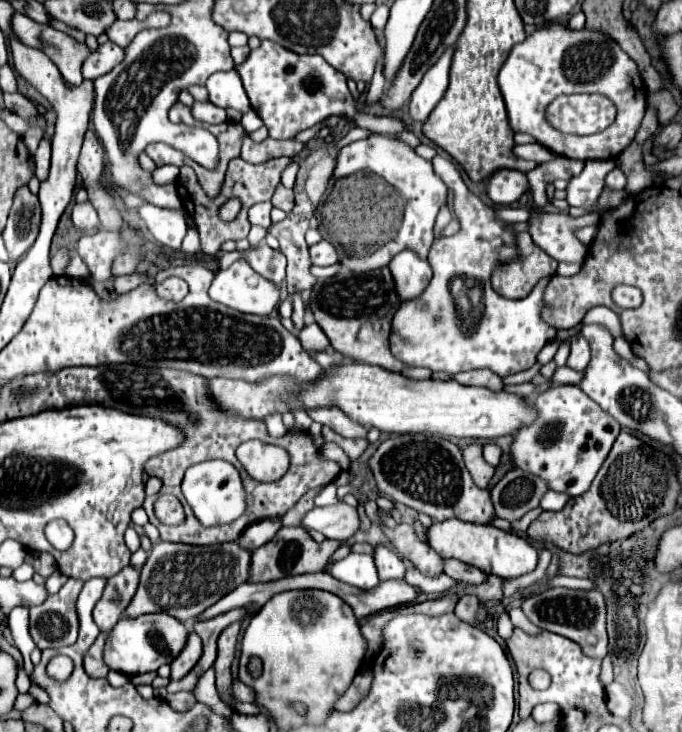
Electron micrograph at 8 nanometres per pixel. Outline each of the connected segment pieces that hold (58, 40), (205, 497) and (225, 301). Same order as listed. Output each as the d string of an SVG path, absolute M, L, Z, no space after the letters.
M23 13L13 15L15 35L29 47L41 49L61 71L69 85L79 85L83 59L91 53L85 43L75 41L71 35L53 29L51 25L41 25Z
M217 459L191 465L183 477L183 495L205 527L231 523L245 511L245 489L239 471L227 461Z
M245 259L235 261L229 269L219 271L211 283L213 301L239 313L269 315L279 305L279 289L257 275Z

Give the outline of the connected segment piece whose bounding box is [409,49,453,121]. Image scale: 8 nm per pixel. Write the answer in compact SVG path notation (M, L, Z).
M447 49L439 61L425 73L419 87L411 95L409 103L409 115L415 121L425 121L429 113L435 109L435 105L441 101L441 97L447 91L449 85L449 69L451 69L453 49Z

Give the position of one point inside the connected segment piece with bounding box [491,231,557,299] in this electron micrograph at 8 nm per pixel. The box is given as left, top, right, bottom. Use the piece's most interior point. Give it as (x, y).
(514, 280)

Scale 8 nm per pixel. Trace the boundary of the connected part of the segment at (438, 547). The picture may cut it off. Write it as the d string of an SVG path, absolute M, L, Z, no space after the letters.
M447 519L441 523L433 523L425 531L425 535L427 545L433 547L435 553L441 555L443 559L457 559L469 563L491 575L511 579L531 573L537 567L537 551L527 539L519 537L517 533L501 531L493 525L475 525L475 523L463 523L461 519Z

